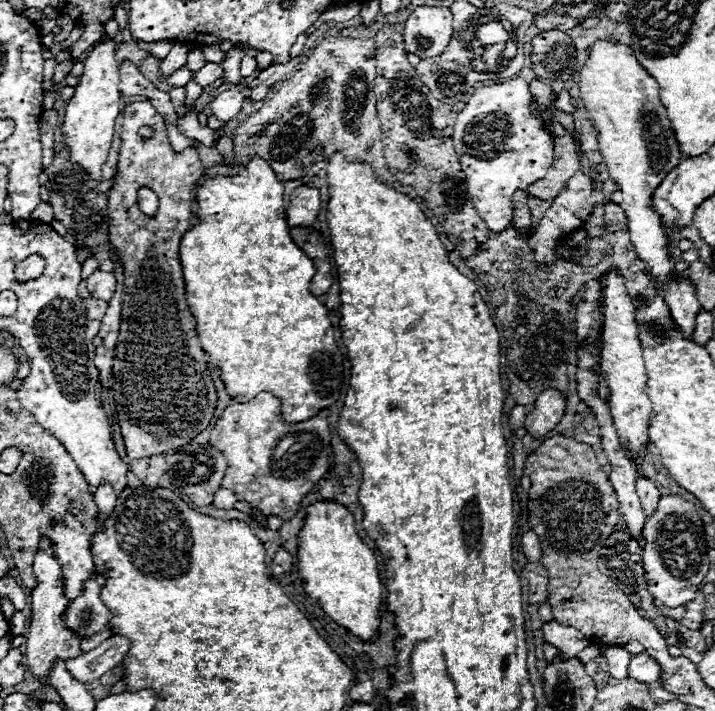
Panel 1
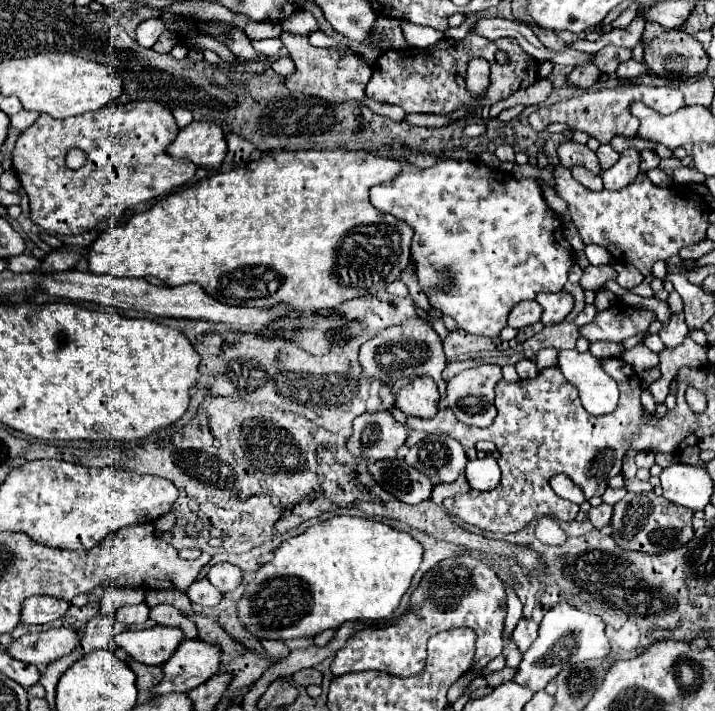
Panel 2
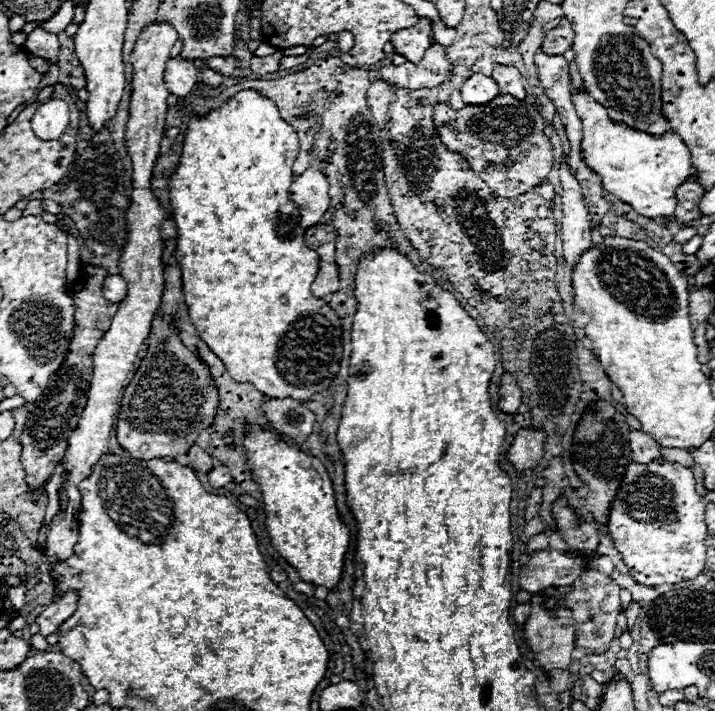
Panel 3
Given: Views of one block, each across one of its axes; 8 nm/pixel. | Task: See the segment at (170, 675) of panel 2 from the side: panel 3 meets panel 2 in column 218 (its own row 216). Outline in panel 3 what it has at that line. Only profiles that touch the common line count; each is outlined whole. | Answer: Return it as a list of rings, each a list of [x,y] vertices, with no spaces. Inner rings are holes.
[[[588,90],[572,92],[572,104],[582,122],[580,152],[586,166],[602,178],[602,188],[648,218],[668,220],[676,208],[676,188],[692,174],[690,152],[674,132],[650,136],[614,122]]]

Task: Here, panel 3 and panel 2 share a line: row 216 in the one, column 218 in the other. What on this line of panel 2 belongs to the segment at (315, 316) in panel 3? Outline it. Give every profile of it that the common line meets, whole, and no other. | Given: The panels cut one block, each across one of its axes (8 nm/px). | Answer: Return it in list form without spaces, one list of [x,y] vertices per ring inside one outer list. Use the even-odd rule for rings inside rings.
[[[294,150],[294,152],[278,152],[278,154],[266,154],[258,160],[248,162],[242,168],[234,168],[230,172],[220,172],[210,178],[204,178],[180,192],[170,194],[164,202],[154,204],[150,210],[144,210],[136,216],[132,216],[126,224],[108,228],[90,248],[88,248],[88,270],[94,274],[112,274],[112,276],[156,276],[166,286],[182,286],[188,282],[200,284],[206,294],[214,296],[216,300],[222,300],[222,304],[230,306],[252,306],[252,308],[274,308],[274,306],[290,306],[300,308],[302,312],[320,312],[320,310],[332,310],[338,308],[342,302],[366,296],[370,292],[384,290],[390,282],[398,280],[402,270],[410,262],[410,228],[402,224],[402,220],[396,220],[394,216],[378,212],[370,200],[368,190],[374,184],[382,184],[386,180],[392,180],[398,174],[400,162],[398,160],[386,160],[380,156],[374,156],[366,150]]]

